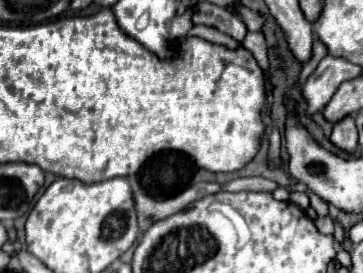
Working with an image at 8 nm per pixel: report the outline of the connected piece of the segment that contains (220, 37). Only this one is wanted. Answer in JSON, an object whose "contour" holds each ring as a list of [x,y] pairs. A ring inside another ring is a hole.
{"contour":[[[194,27],[190,33],[192,33],[192,35],[196,35],[196,37],[202,37],[202,39],[206,39],[206,41],[212,41],[212,43],[226,45],[226,47],[230,47],[230,49],[236,49],[236,47],[240,47],[242,45],[242,43],[235,41],[231,37],[228,37],[228,35],[220,33],[218,29],[208,29],[208,27]]]}

